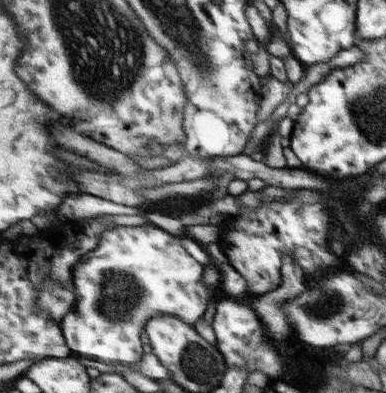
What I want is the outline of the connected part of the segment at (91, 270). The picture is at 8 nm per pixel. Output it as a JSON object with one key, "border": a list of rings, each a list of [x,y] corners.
{"border":[[[154,225],[116,227],[115,229],[105,231],[105,233],[101,235],[99,247],[97,247],[96,250],[89,251],[89,253],[82,255],[81,262],[79,262],[74,269],[73,283],[74,290],[78,294],[78,300],[76,301],[76,306],[60,322],[68,346],[72,349],[73,353],[77,351],[77,353],[81,353],[81,355],[85,355],[85,357],[89,357],[89,359],[97,359],[106,364],[115,363],[116,361],[121,364],[140,362],[143,359],[143,355],[146,354],[145,349],[143,349],[141,335],[143,335],[143,339],[145,339],[145,327],[147,327],[147,321],[149,321],[151,317],[157,317],[157,315],[167,313],[167,315],[177,315],[177,317],[180,317],[183,321],[193,325],[193,323],[197,323],[197,321],[207,313],[207,293],[209,293],[209,289],[205,287],[205,284],[203,284],[201,280],[203,273],[205,273],[205,268],[206,266],[199,263],[199,261],[195,261],[195,259],[185,251],[185,247],[181,245],[181,241],[177,239],[177,236],[171,235],[171,233],[167,233],[167,231],[163,231],[163,229],[159,229]]]}

